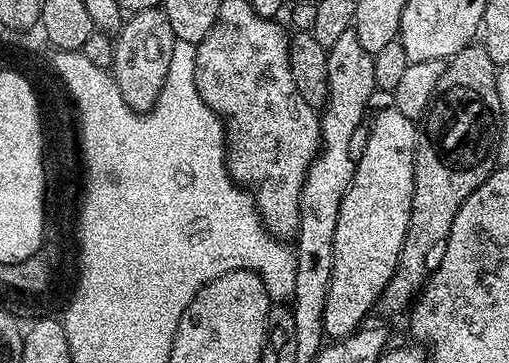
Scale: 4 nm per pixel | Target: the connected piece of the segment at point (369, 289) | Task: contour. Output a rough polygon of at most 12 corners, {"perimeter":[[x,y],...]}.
{"perimeter":[[375,91],[340,202],[327,337],[375,311],[398,265],[419,129]]}

